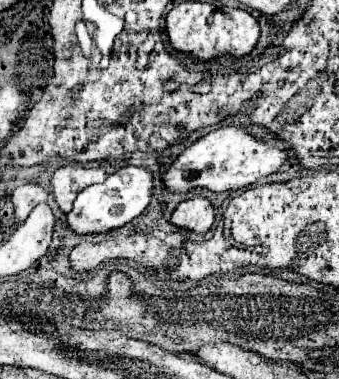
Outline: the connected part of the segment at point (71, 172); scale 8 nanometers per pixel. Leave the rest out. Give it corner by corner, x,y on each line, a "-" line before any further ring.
70,162
60,166
52,174
52,194
60,206
62,212
72,210
72,202
80,190
84,190
90,184
98,184
106,180
106,172
100,166
90,166
90,164
78,164

